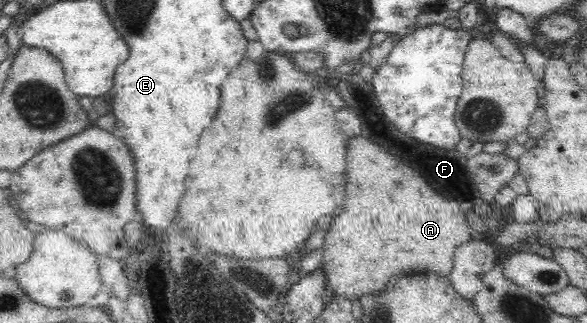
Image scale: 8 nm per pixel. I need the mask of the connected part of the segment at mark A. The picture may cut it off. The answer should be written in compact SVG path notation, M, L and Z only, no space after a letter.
M362 135L357 137L347 138L346 148L346 176L348 176L348 184L346 184L346 208L342 210L344 214L338 214L336 220L332 222L332 228L330 228L330 234L326 236L324 247L323 261L321 269L325 275L326 286L328 291L332 292L333 296L339 295L352 301L362 296L362 294L380 294L390 278L398 272L434 272L438 274L437 278L448 279L452 272L454 264L454 255L456 248L462 246L462 244L468 244L472 242L472 239L476 235L471 229L471 215L466 212L464 206L458 200L446 200L446 197L439 195L416 171L406 167L402 162L398 162L394 156L390 156L389 152L384 151L380 145L365 139Z

